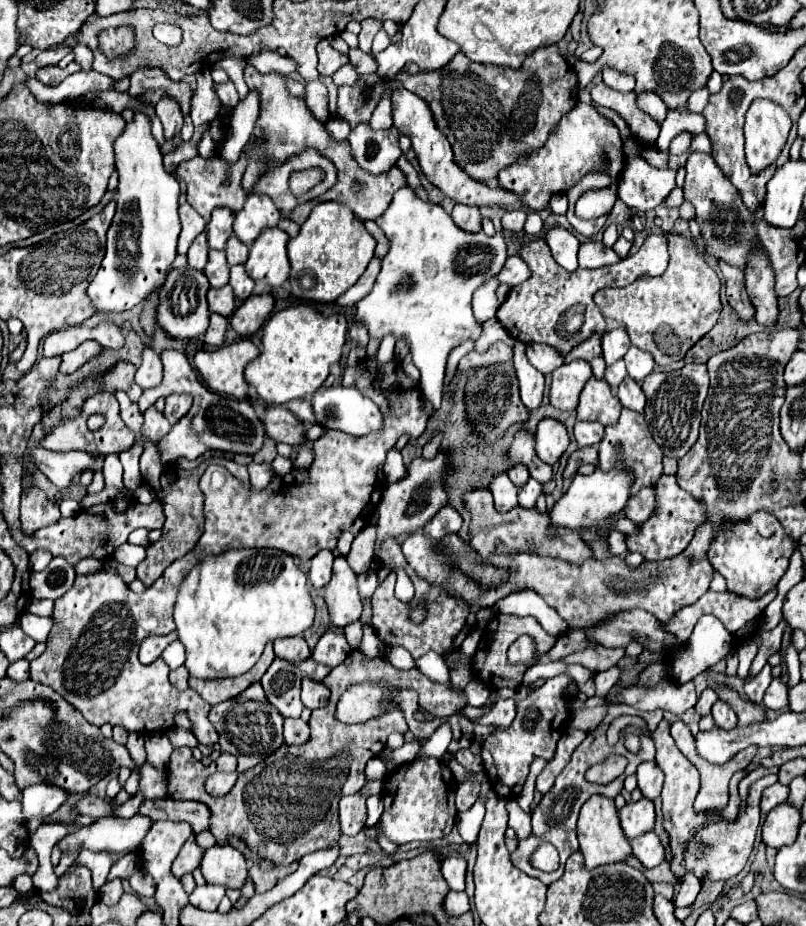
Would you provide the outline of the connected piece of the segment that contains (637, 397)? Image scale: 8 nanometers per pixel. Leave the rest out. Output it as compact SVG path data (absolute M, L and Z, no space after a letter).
M625 377L617 389L617 397L619 401L623 403L623 407L631 409L631 411L639 411L643 413L643 407L645 407L645 395L643 395L643 389L641 385L631 379L631 377Z

